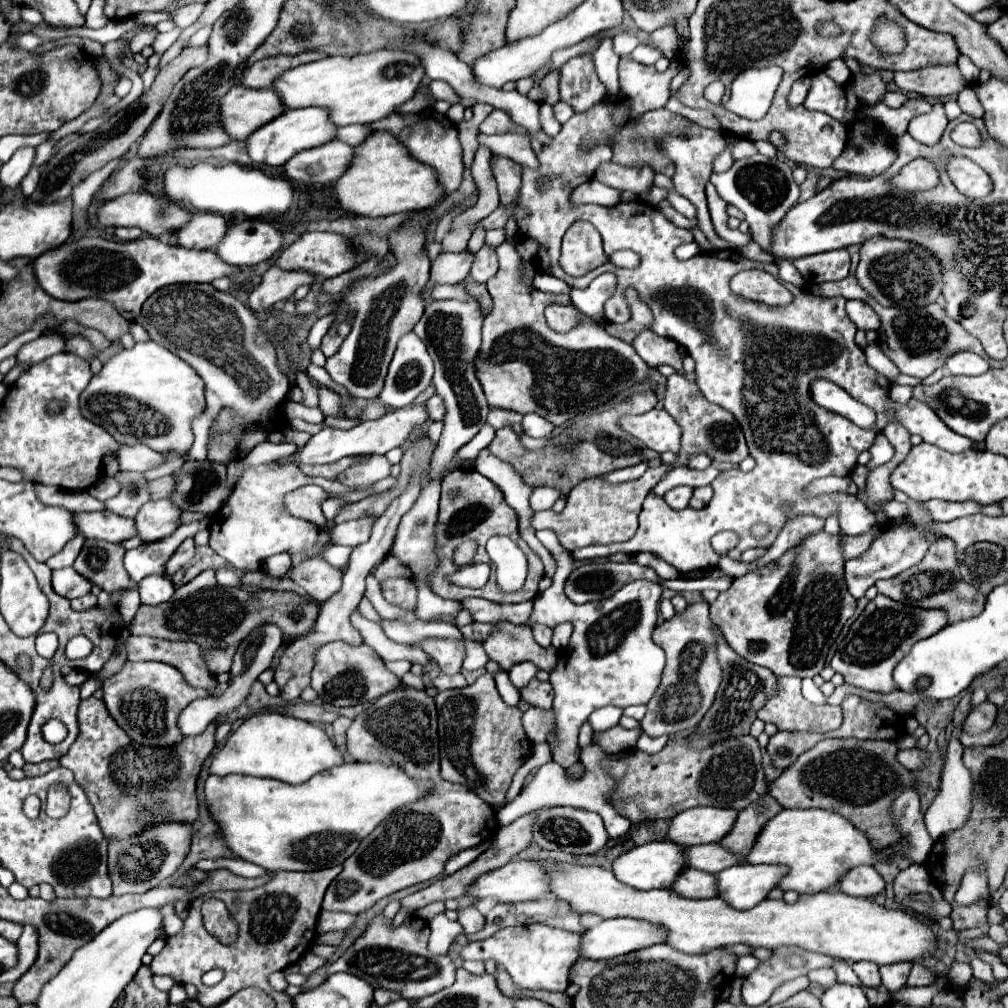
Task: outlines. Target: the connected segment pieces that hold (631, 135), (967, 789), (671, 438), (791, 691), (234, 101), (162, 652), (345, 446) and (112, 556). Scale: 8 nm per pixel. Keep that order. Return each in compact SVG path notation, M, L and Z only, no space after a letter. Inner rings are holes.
M665 108L645 112L643 116L639 116L639 120L635 124L625 126L623 130L617 132L617 136L613 140L615 146L613 146L613 158L611 158L611 162L621 164L621 166L649 166L649 168L653 168L655 174L661 172L665 176L673 176L675 166L659 152L653 136L659 136L659 134L665 134L665 132L681 132L687 124L689 124L687 118L683 118L679 114L671 114Z
M957 734L951 736L949 742L949 750L947 750L947 760L945 760L945 768L943 768L943 776L941 776L941 790L937 794L937 798L933 800L931 808L925 812L925 826L931 834L933 840L939 840L943 834L961 828L967 822L967 816L971 812L971 794L973 794L973 780L969 776L969 770L963 764L963 744L959 740Z
M651 410L639 416L623 416L621 428L639 438L647 448L655 452L679 452L681 428L665 410Z
M779 678L779 694L773 696L773 702L767 702L759 712L757 718L763 722L775 724L779 730L805 730L805 732L829 732L841 726L843 712L841 706L829 704L811 704L801 696L801 678Z
M235 84L221 100L223 128L233 140L247 140L259 126L275 120L285 110L275 88L247 88Z
M129 636L125 648L129 660L157 660L175 666L195 688L205 688L211 692L217 684L215 676L207 672L201 648L195 642L167 642L147 636Z
M415 404L415 406L407 406L407 408L399 408L391 414L385 414L379 420L367 420L361 422L349 430L341 430L341 428L331 428L331 426L323 426L309 442L305 448L297 450L293 456L277 460L279 464L287 464L287 460L291 460L293 464L329 464L329 462L337 462L343 456L357 456L357 454L385 454L391 448L403 446L409 438L409 434L413 432L413 428L421 426L425 420L429 418L425 404Z
M89 538L85 540L83 550L77 556L73 568L87 580L95 582L95 586L107 592L115 592L131 586L131 578L123 568L123 556L125 556L125 548L121 544Z

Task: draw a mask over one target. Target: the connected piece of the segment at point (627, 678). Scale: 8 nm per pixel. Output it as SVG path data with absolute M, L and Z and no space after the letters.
M539 530L537 538L553 554L557 572L553 576L553 584L543 594L535 596L533 612L525 626L531 628L537 622L552 628L559 622L573 624L569 646L565 648L565 654L559 650L559 664L551 672L551 684L555 692L553 710L557 714L557 742L551 744L551 754L557 764L569 768L579 762L577 734L593 710L609 704L619 708L647 704L655 694L665 668L665 652L653 644L651 632L657 624L663 586L657 582L635 580L609 598L577 606L564 592L567 578L574 569L573 556L559 544L555 532Z

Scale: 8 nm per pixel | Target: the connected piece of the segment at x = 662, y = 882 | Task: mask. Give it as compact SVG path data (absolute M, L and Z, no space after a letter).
M661 840L661 842L649 842L643 846L637 846L623 856L619 856L613 862L613 872L619 880L625 884L639 888L639 890L653 890L653 888L669 888L679 874L685 870L685 848L671 842L671 840Z

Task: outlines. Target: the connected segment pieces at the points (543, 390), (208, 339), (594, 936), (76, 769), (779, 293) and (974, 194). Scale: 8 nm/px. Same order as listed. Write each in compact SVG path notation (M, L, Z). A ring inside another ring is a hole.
M503 242L497 246L499 272L487 282L493 296L493 308L485 316L483 344L475 362L479 382L483 384L491 408L507 408L519 414L535 412L555 426L569 418L595 410L629 388L649 382L651 366L635 348L609 336L603 322L585 320L567 334L553 332L543 316L549 304L569 304L567 294L541 292L521 278L523 266L515 246ZM537 378L537 388L533 388Z
M213 284L163 286L143 304L139 324L149 332L153 342L159 342L179 358L187 360L205 382L207 410L192 422L194 442L189 456L193 460L207 458L209 430L223 408L231 408L241 418L237 446L249 432L261 430L269 436L281 428L279 424L265 422L273 420L273 410L277 410L287 398L289 380L277 368L273 344L257 344L257 334L263 328L263 322L233 294L221 292Z
M609 918L583 934L581 956L607 960L667 940L667 928L635 918Z
M95 696L81 700L77 720L79 736L59 762L73 770L75 782L85 788L107 838L133 836L159 820L197 820L199 800L195 788L203 762L215 748L215 724L207 728L203 736L185 738L175 748L155 750L131 742L131 738L109 716L103 700Z
M743 270L735 274L731 280L731 290L743 298L765 304L787 304L793 298L781 282L763 270Z
M949 156L947 174L951 182L973 200L985 198L993 189L988 174L966 157Z

